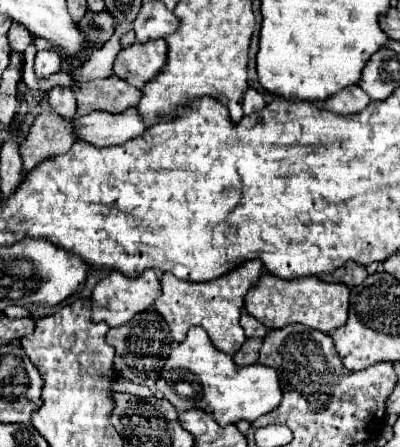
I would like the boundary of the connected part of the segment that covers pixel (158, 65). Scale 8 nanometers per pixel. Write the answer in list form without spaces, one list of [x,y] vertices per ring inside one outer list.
[[[164,39],[148,43],[132,43],[122,49],[114,61],[114,73],[130,85],[144,89],[144,85],[154,79],[168,61],[168,45]]]

